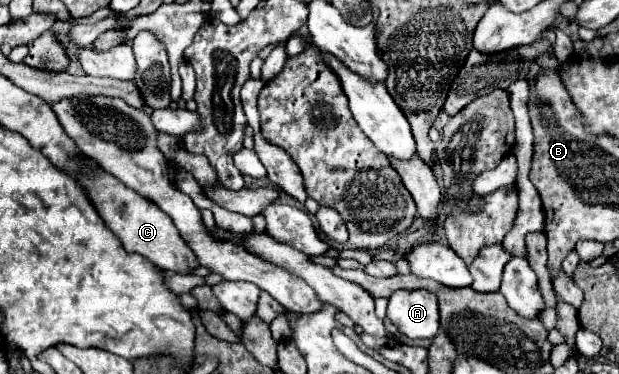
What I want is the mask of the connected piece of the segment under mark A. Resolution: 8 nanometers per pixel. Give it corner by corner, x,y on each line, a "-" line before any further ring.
394,291
388,297
388,319
410,339
434,339
440,327
436,295
430,291

